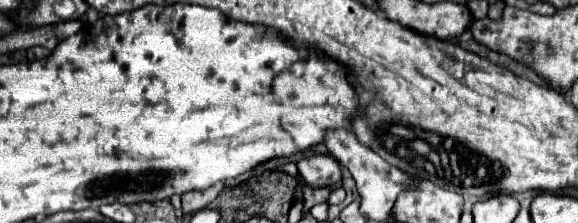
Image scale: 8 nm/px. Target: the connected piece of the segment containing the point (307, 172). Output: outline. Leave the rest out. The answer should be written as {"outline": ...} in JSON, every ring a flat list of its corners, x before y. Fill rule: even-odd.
{"outline":[[315,155,297,163,299,175,309,187,331,187,341,183,339,163,331,155]]}

